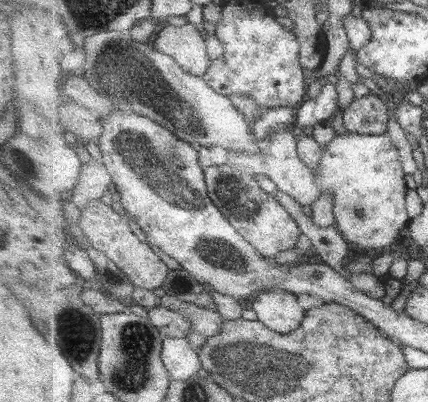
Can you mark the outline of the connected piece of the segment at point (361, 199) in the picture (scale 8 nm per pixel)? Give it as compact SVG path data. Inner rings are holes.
M345 132L337 135L324 148L322 165L320 170L314 169L316 182L322 185L323 192L334 194L334 217L336 218L336 229L344 237L344 240L354 248L379 249L394 245L400 236L400 230L411 223L406 210L406 194L408 186L404 180L403 161L400 160L400 152L396 144L392 142L390 132L384 134L367 135Z

